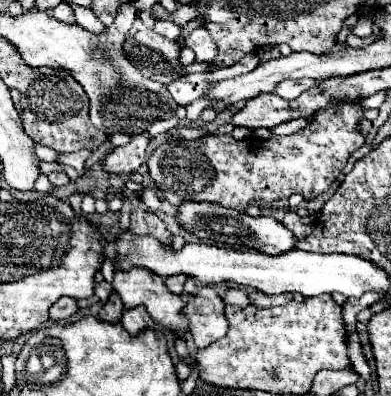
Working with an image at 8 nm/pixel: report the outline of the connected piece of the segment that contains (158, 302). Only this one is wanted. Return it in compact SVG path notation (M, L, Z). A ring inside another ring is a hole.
M130 269L130 271L124 271L124 273L116 273L112 287L120 295L120 299L124 301L126 309L144 305L146 311L150 313L150 317L156 323L160 323L162 327L166 327L168 331L172 331L178 337L186 335L186 331L188 331L188 319L182 315L182 309L186 307L186 303L178 295L170 293L166 289L166 285L164 285L164 279L156 277L156 273L148 273L148 269Z

